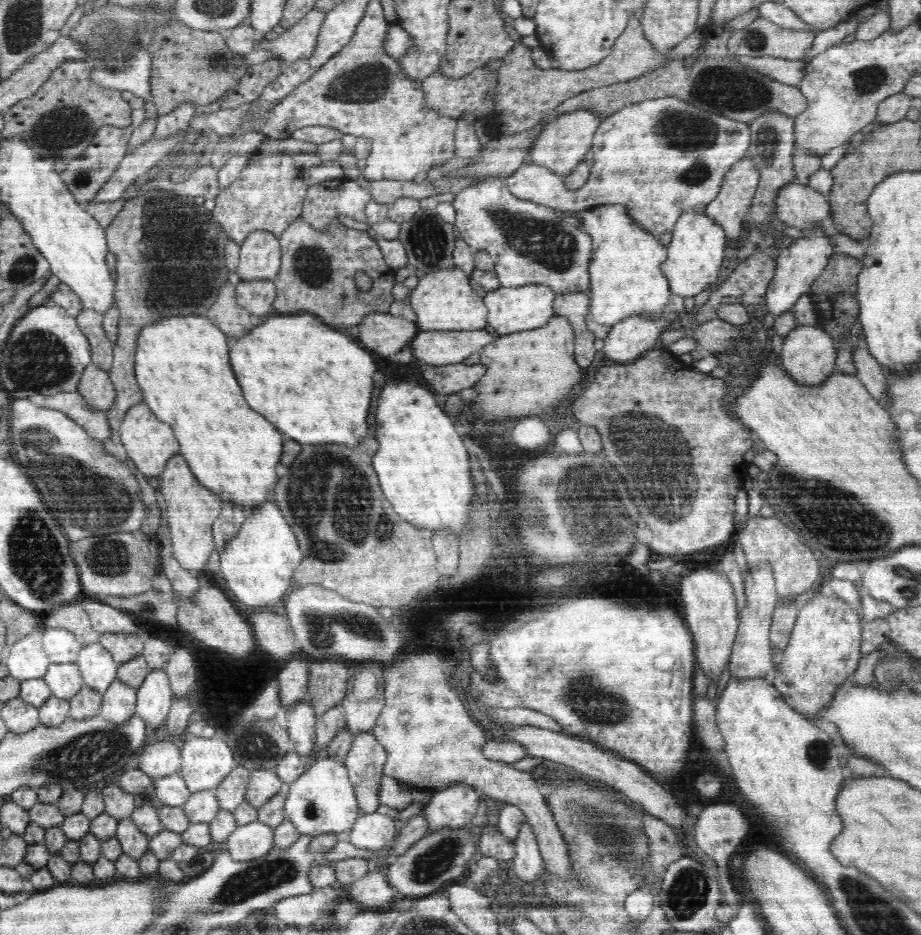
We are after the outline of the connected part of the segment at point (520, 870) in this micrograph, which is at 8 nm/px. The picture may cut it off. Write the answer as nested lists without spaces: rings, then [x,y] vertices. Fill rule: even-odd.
[[[524,818],[515,839],[515,855],[512,862],[514,862],[514,866],[507,877],[514,881],[524,881],[530,884],[539,880],[539,874],[545,867],[536,833],[526,818]]]

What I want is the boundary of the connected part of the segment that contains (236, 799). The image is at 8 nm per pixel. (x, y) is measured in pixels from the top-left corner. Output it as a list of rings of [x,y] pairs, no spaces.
[[[236,766],[223,778],[223,781],[215,788],[220,809],[233,812],[245,800],[250,777],[250,770],[244,766]]]

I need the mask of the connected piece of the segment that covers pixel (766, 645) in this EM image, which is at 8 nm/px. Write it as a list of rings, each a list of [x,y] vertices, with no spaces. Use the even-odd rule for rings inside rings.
[[[760,563],[755,567],[742,566],[742,579],[746,593],[746,606],[739,612],[738,632],[728,666],[731,677],[735,680],[765,678],[770,670],[776,668],[770,641],[770,629],[778,603],[774,571],[766,563]]]

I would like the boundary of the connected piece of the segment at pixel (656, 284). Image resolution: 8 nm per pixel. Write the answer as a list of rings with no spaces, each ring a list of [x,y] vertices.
[[[614,204],[596,206],[579,212],[581,229],[593,240],[593,253],[589,264],[590,302],[589,314],[596,322],[612,326],[623,318],[636,315],[659,317],[670,300],[671,288],[668,279],[662,273],[662,262],[666,261],[667,246],[660,243],[658,237],[646,233],[634,217],[626,211],[626,205]]]

